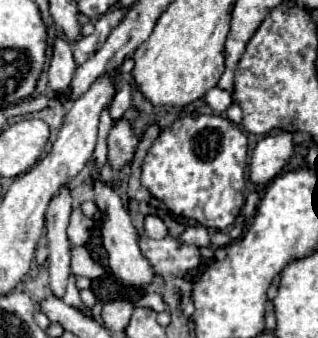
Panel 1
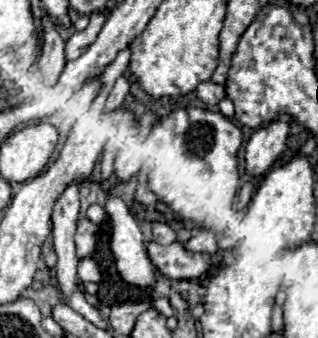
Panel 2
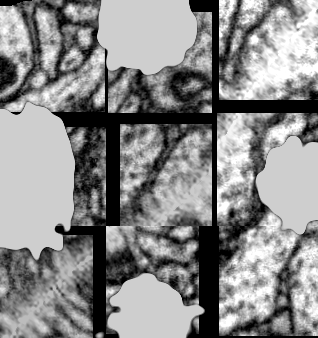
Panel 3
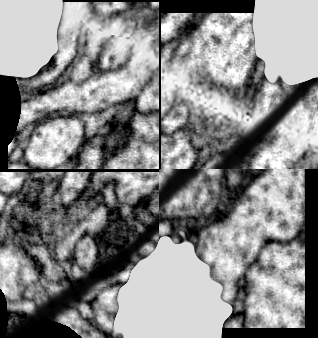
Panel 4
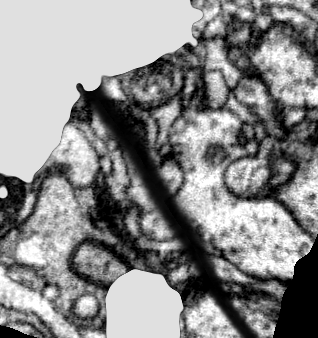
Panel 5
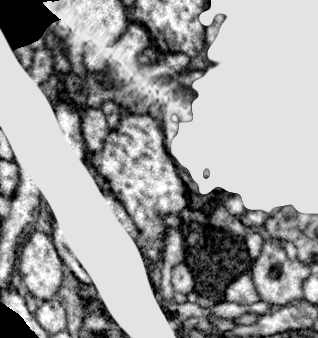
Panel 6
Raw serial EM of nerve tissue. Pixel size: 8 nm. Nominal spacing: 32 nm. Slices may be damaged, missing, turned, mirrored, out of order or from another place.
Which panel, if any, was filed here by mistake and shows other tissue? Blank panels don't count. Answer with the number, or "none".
5

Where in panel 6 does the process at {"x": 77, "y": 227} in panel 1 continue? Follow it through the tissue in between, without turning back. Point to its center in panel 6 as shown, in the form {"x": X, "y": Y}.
{"x": 181, "y": 278}

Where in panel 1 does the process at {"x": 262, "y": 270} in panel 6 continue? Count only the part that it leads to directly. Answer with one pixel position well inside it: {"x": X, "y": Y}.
{"x": 144, "y": 329}

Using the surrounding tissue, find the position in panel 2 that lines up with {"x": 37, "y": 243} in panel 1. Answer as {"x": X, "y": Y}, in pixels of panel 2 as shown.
{"x": 44, "y": 249}

